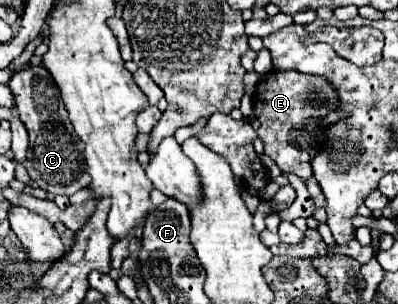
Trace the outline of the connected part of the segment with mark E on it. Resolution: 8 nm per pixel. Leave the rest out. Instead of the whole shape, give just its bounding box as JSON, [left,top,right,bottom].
[254,72,336,180]

